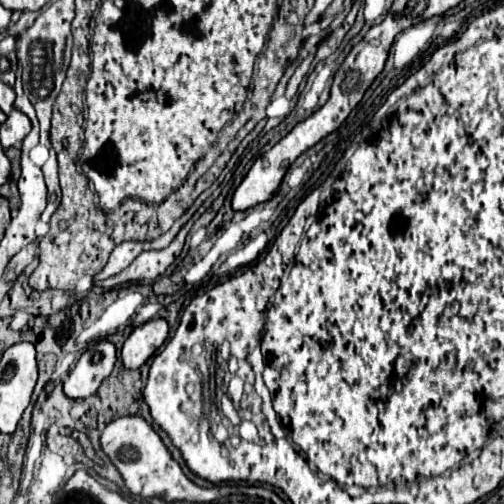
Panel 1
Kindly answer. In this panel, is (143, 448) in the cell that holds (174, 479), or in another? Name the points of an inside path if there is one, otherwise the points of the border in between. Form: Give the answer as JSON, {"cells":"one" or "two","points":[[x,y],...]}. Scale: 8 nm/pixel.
{"cells":"one","points":[[173,479]]}

